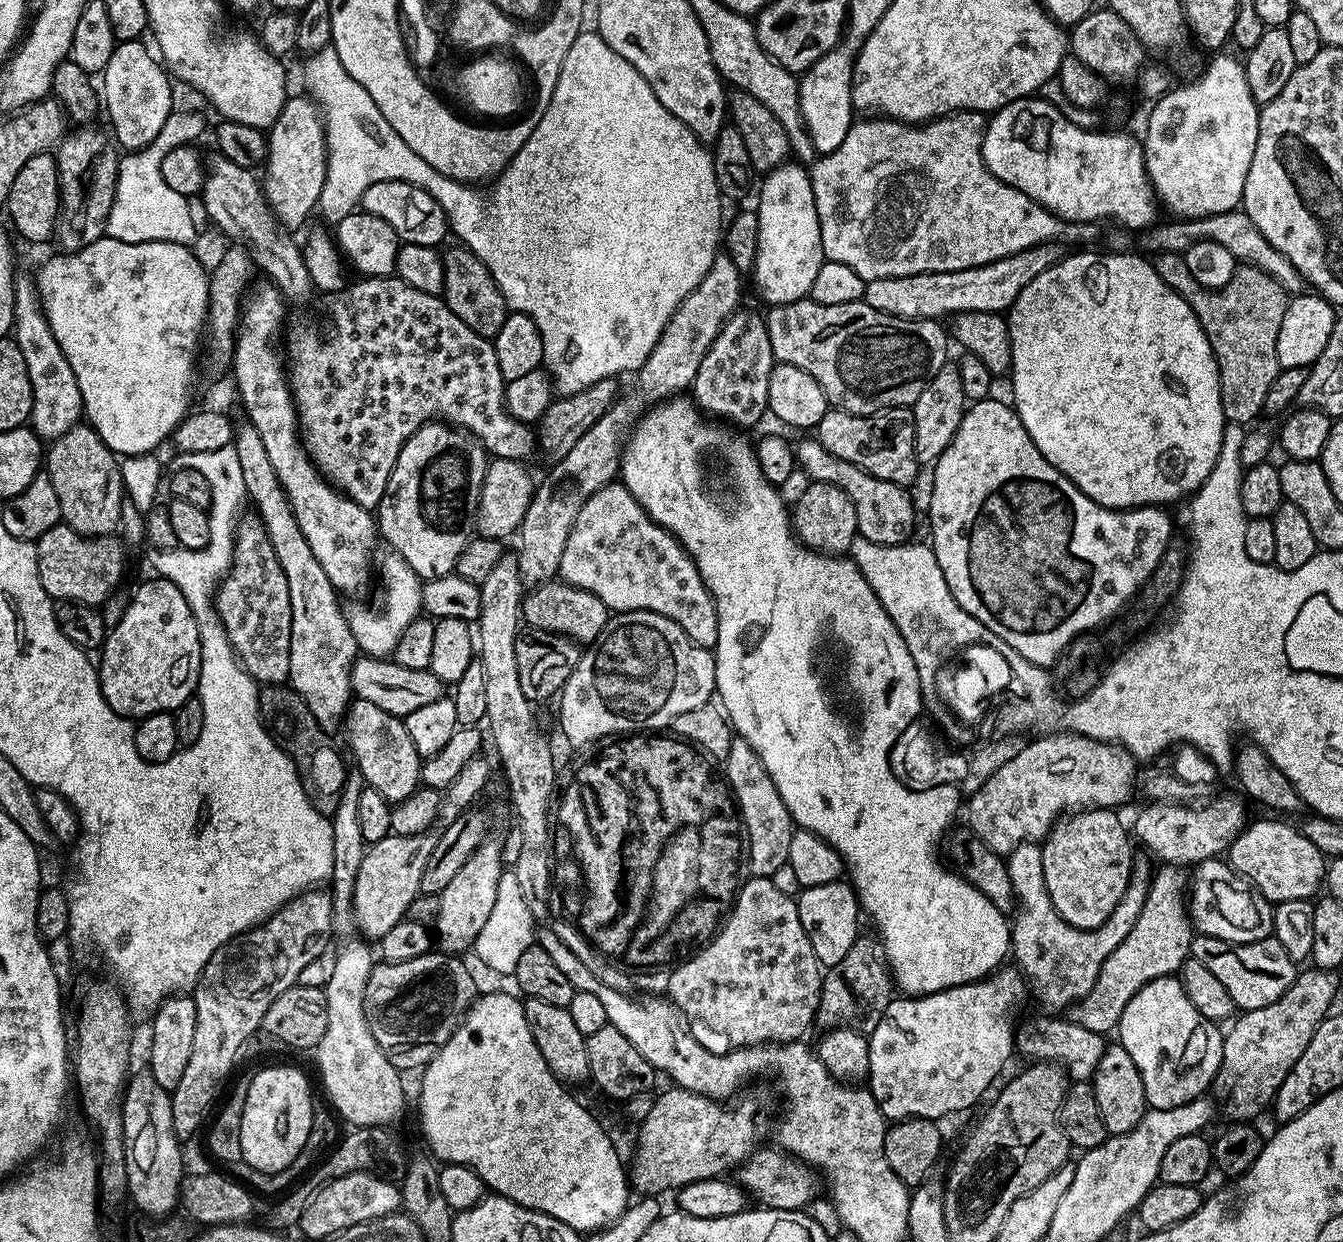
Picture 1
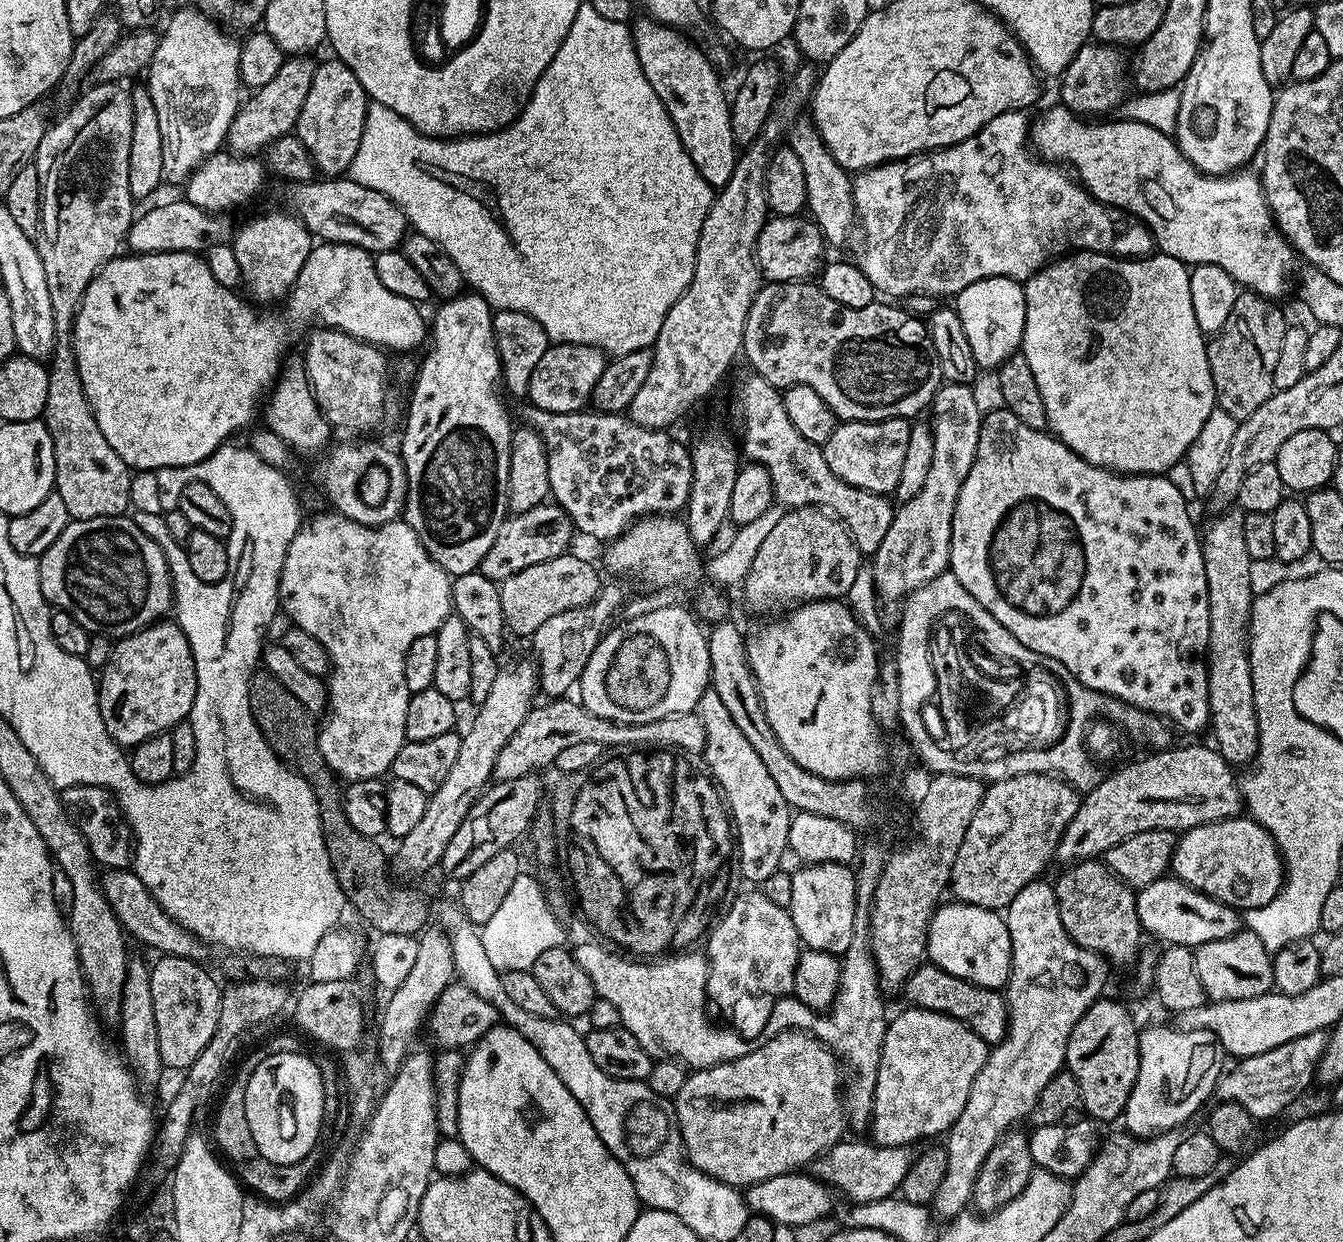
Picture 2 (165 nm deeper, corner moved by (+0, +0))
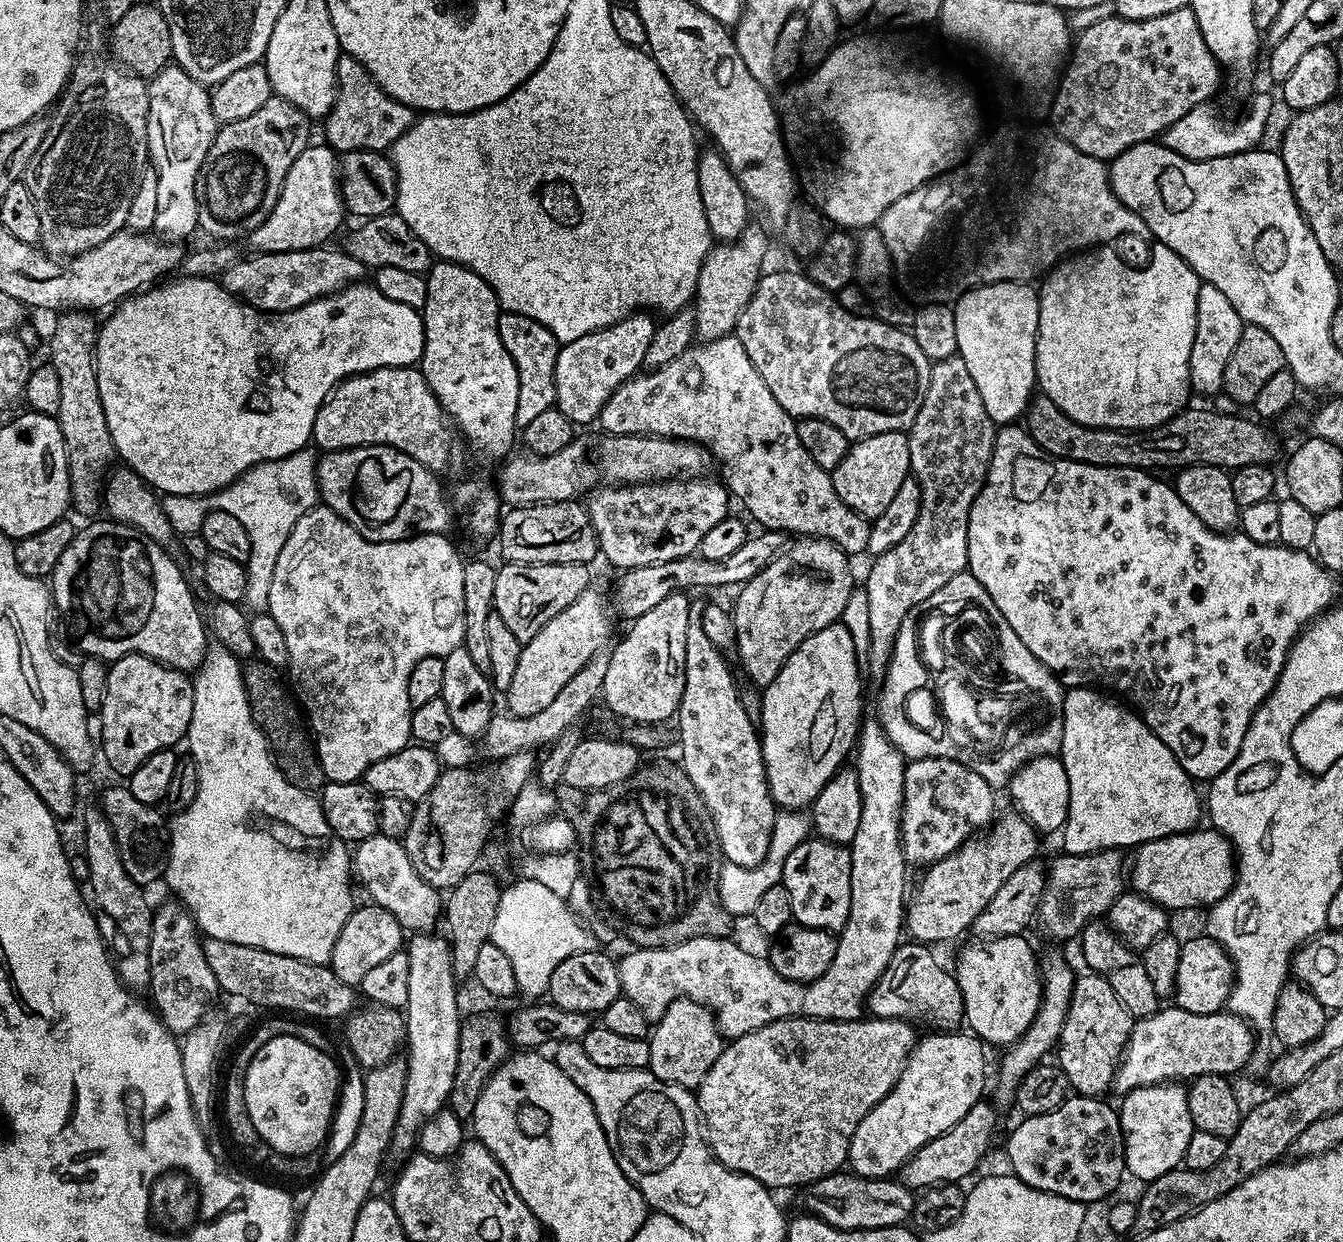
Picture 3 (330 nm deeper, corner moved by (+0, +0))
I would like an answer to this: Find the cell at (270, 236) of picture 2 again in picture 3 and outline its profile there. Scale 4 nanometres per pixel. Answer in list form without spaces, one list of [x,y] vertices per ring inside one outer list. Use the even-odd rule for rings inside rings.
[[[309,143],[282,182],[278,202],[262,226],[258,226],[246,237],[256,252],[289,252],[318,248],[329,243],[328,240],[340,228],[346,217],[344,199],[340,196],[340,177],[338,175],[338,156],[327,143]]]

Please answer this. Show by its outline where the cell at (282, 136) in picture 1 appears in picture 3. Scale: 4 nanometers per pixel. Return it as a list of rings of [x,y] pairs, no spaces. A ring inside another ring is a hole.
[[[340,55],[336,63],[336,83],[336,100],[322,120],[323,139],[333,152],[384,152],[412,125],[413,109],[387,96],[366,66],[354,57]]]

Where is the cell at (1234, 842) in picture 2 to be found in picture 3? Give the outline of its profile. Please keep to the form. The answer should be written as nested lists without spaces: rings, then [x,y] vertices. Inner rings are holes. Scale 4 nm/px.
[[[1200,826],[1191,832],[1183,832],[1177,836],[1167,836],[1166,838],[1158,838],[1157,840],[1151,840],[1145,844],[1139,845],[1135,849],[1136,857],[1131,857],[1130,860],[1130,888],[1138,896],[1144,896],[1148,900],[1153,900],[1156,904],[1161,904],[1165,910],[1173,910],[1172,908],[1204,908],[1217,904],[1222,898],[1226,898],[1228,891],[1236,884],[1236,853],[1232,847],[1232,843],[1222,835],[1221,832],[1217,832],[1215,828],[1211,826]]]

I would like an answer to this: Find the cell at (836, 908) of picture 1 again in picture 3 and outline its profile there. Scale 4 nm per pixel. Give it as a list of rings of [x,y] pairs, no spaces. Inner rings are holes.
[[[809,838],[801,842],[786,860],[783,884],[790,890],[795,923],[836,934],[846,926],[850,914],[851,851],[845,845]]]

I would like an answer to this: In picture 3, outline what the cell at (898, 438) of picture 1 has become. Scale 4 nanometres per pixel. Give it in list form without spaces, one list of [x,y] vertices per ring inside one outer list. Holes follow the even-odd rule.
[[[903,431],[883,432],[855,441],[849,447],[846,458],[831,469],[830,475],[834,490],[838,490],[838,498],[842,498],[850,510],[865,518],[875,518],[886,510],[911,471],[910,442],[907,431]]]

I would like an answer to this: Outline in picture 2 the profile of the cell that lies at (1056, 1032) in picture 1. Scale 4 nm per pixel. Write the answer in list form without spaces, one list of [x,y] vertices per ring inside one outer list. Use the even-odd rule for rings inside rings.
[[[925,962],[916,968],[904,984],[902,996],[908,999],[909,1005],[934,1010],[962,1022],[989,1046],[1001,1044],[1004,1035],[1008,1033],[1008,1005],[997,989],[983,988],[968,980],[954,978],[954,974],[946,974],[946,970],[942,970],[937,964]]]

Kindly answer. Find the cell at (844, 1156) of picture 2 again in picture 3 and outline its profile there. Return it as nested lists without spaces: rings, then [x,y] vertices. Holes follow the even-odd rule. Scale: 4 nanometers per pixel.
[[[987,1102],[970,1106],[966,1110],[962,1122],[950,1126],[946,1134],[938,1134],[926,1146],[917,1152],[900,1168],[898,1179],[907,1188],[923,1190],[932,1188],[935,1184],[955,1184],[964,1182],[964,1179],[980,1164],[980,1159],[988,1152],[992,1144],[992,1135],[996,1132],[996,1112]]]

